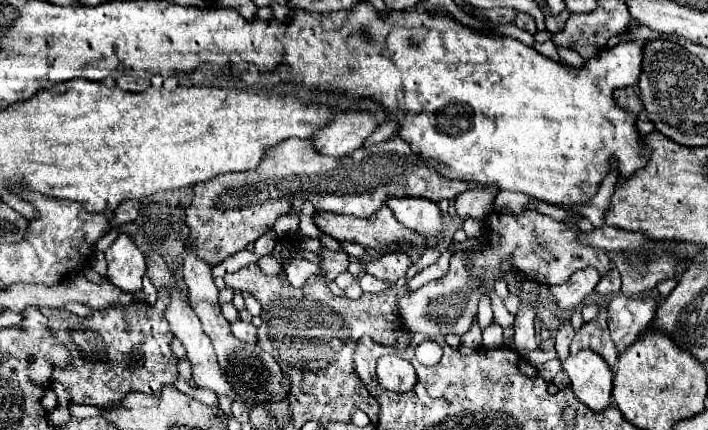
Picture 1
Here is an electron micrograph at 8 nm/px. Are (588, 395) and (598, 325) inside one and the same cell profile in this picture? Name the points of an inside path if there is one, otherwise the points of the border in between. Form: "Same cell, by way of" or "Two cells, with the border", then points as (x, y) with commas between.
Two cells, with the border (570, 354), (573, 356), (584, 350), (594, 351), (605, 360), (605, 363), (614, 372)

